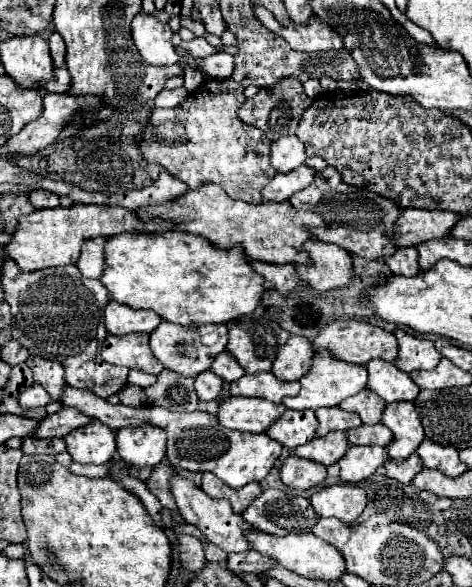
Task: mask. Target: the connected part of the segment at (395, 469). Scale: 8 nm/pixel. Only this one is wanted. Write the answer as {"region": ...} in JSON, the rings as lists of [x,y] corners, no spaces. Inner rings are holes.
{"region":[[[412,454],[410,458],[406,458],[406,462],[386,460],[384,468],[386,468],[388,478],[394,478],[394,480],[398,480],[402,484],[410,484],[414,474],[418,474],[418,470],[422,470],[422,460],[418,458],[418,454]]]}

